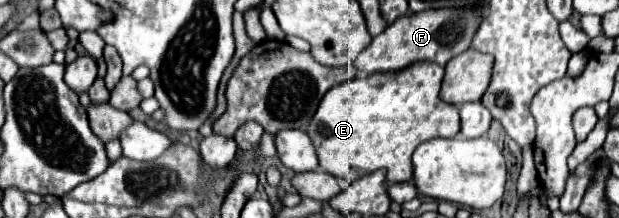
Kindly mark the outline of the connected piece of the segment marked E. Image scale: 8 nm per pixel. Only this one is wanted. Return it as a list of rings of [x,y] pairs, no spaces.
[[[414,62],[396,72],[380,72],[370,74],[364,80],[354,78],[344,84],[330,88],[330,92],[322,98],[314,120],[308,126],[308,134],[312,136],[314,148],[318,152],[320,168],[326,172],[344,178],[344,174],[354,168],[362,172],[374,172],[378,168],[386,168],[388,182],[410,182],[412,180],[412,154],[414,150],[432,138],[454,138],[460,132],[460,116],[454,104],[444,102],[440,94],[440,82],[444,76],[444,68],[434,62]]]

